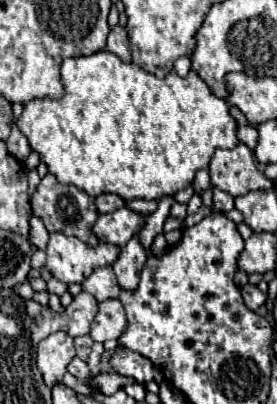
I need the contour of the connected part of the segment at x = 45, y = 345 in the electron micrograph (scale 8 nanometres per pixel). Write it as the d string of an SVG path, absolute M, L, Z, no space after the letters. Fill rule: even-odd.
M57 332L39 342L37 348L37 368L43 374L45 384L61 384L63 374L67 372L67 364L75 356L73 338L65 332Z

